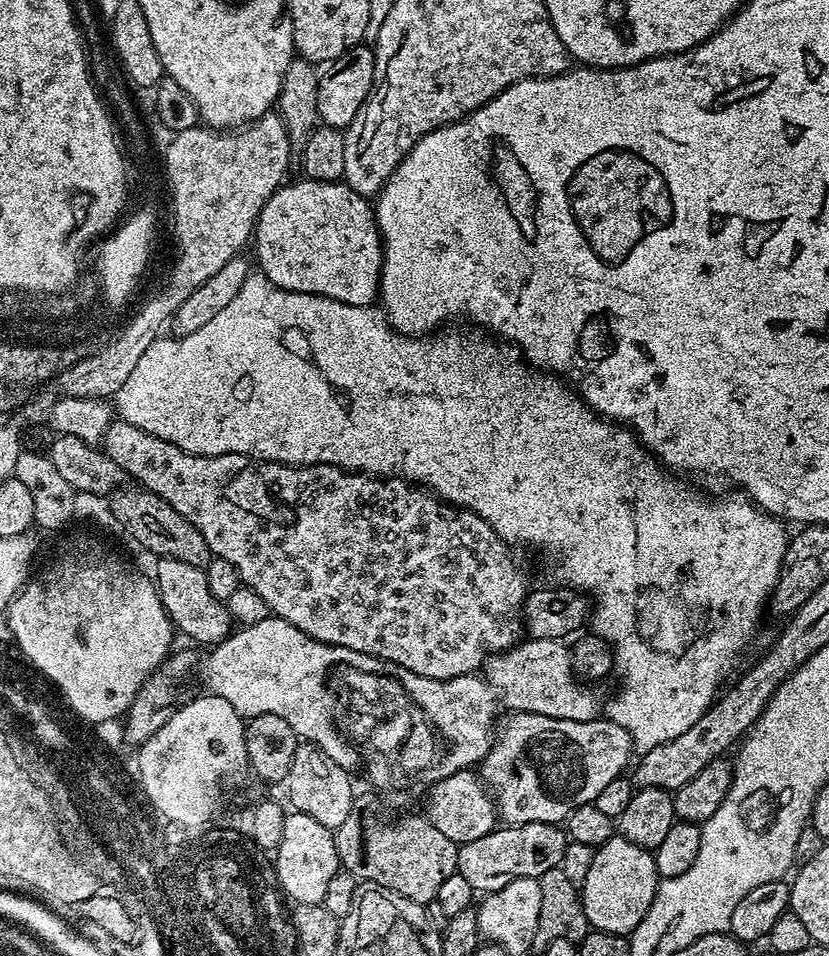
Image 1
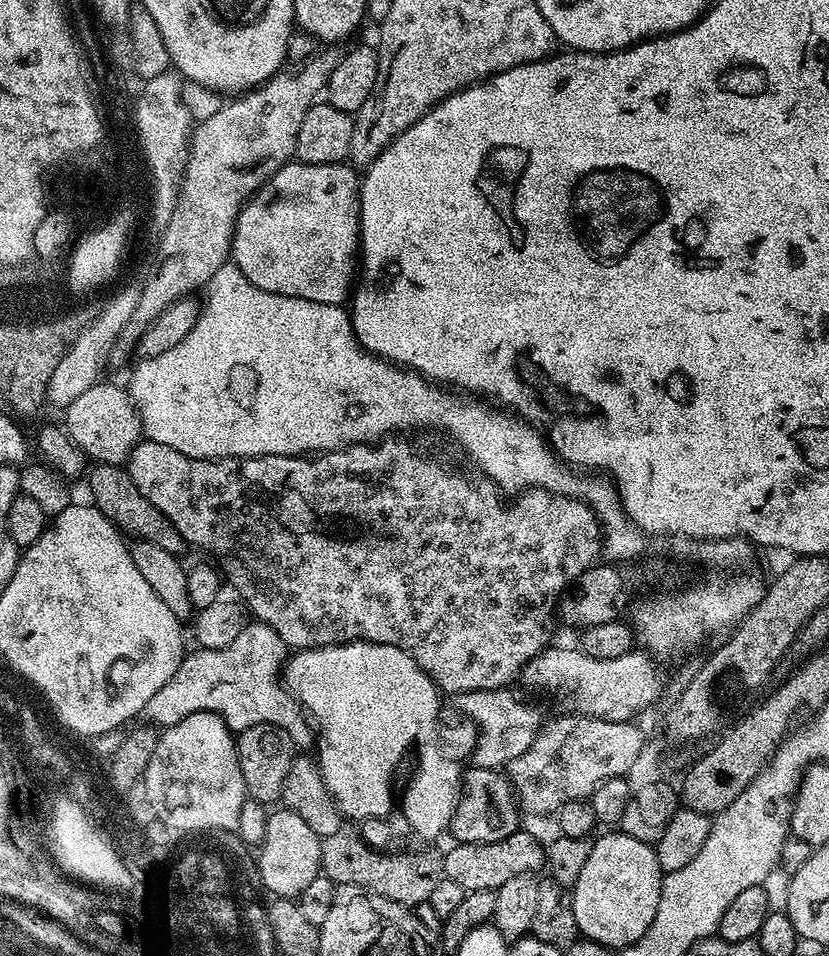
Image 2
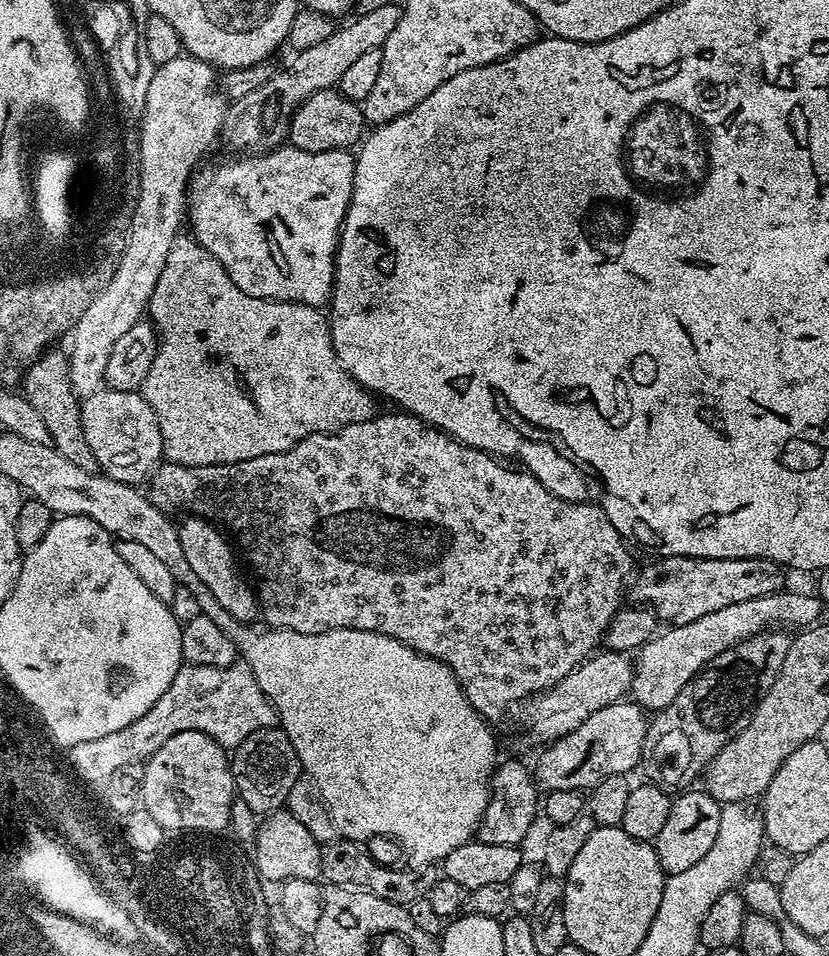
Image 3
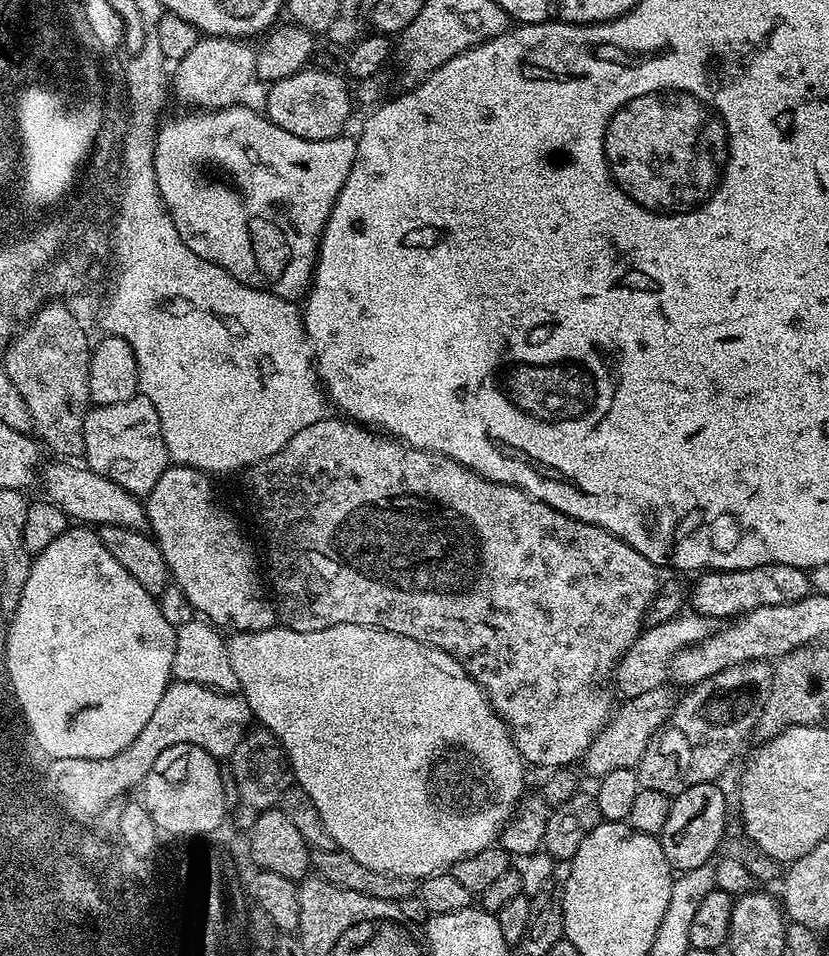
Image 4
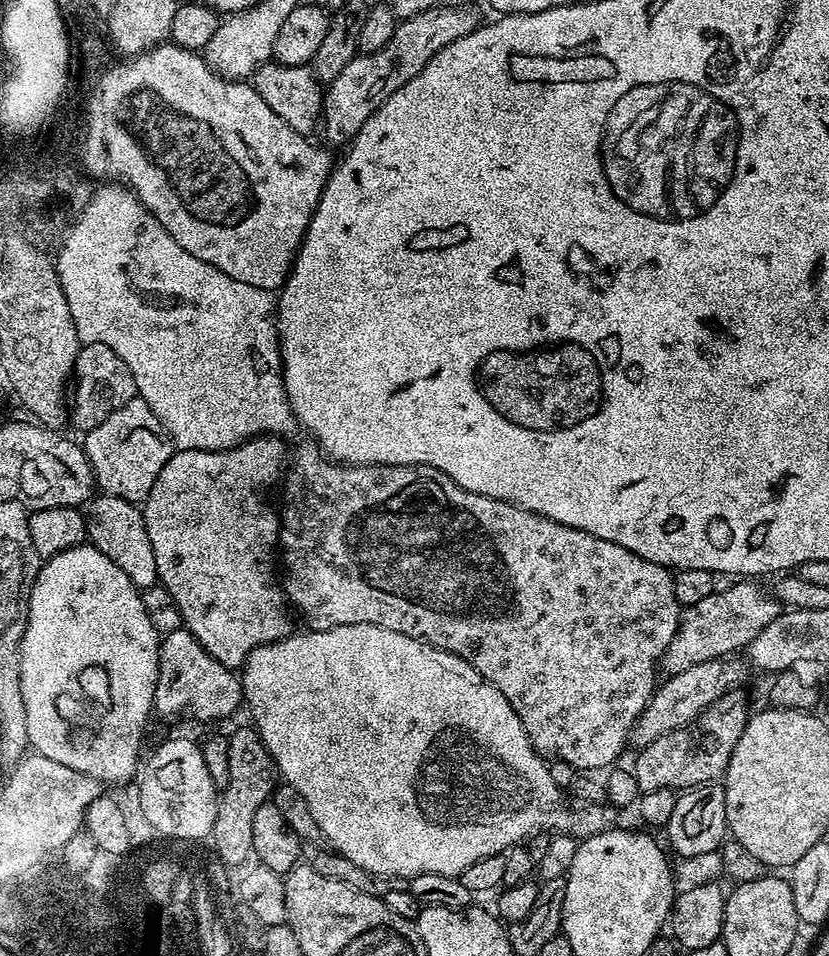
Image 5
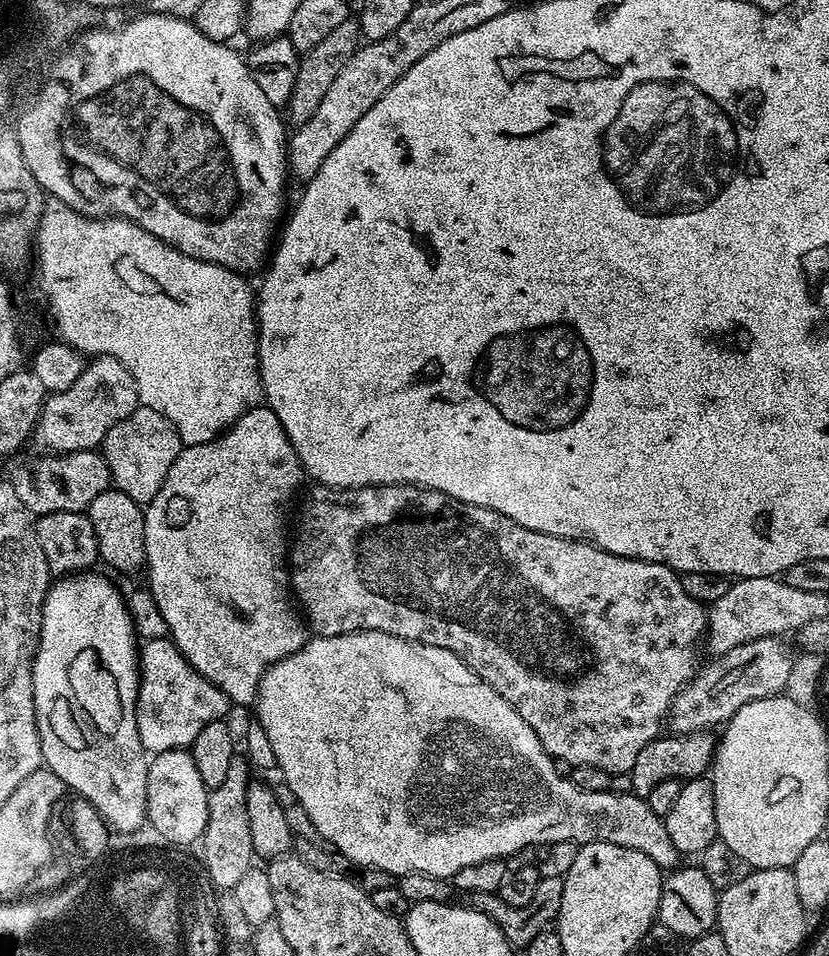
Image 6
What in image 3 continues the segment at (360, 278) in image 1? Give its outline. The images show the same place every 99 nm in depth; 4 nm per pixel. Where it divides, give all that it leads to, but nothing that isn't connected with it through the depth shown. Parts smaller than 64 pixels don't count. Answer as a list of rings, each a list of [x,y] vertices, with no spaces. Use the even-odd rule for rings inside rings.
[[[281,146],[273,148],[267,154],[248,154],[243,158],[236,158],[240,160],[232,160],[229,164],[220,164],[212,173],[209,174],[208,180],[204,180],[200,185],[195,185],[194,191],[191,193],[190,199],[186,205],[186,224],[187,227],[192,227],[190,232],[191,239],[195,240],[205,252],[209,252],[216,261],[224,267],[226,274],[234,282],[234,286],[238,286],[238,290],[242,290],[246,294],[250,294],[254,298],[262,298],[263,300],[285,300],[291,304],[305,304],[311,308],[323,309],[325,305],[332,299],[332,284],[336,281],[336,247],[340,245],[340,227],[344,224],[344,215],[348,213],[350,206],[350,198],[352,197],[352,187],[354,186],[354,170],[356,169],[356,162],[351,151],[339,148],[338,150],[326,150],[325,152],[311,152],[310,150],[298,150],[291,146]]]

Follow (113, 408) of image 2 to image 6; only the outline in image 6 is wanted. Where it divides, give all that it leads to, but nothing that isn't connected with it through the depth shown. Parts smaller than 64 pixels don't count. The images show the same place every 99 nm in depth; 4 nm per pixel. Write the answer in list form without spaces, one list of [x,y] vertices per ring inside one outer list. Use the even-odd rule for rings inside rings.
[[[137,406],[122,422],[110,426],[102,445],[102,455],[112,475],[112,484],[119,492],[134,498],[134,502],[147,506],[162,490],[162,482],[166,474],[170,474],[170,466],[174,466],[174,458],[178,458],[181,450],[180,435],[174,426],[158,410],[150,410]]]

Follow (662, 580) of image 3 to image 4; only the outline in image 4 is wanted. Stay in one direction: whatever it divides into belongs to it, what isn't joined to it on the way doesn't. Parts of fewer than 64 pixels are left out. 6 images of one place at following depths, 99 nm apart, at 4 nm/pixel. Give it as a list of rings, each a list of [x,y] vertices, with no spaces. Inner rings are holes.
[[[763,564],[729,572],[704,570],[696,578],[697,580],[690,584],[691,611],[700,616],[711,616],[718,622],[743,616],[745,612],[758,610],[762,606],[793,604],[813,595],[811,575],[805,569],[789,564]]]

